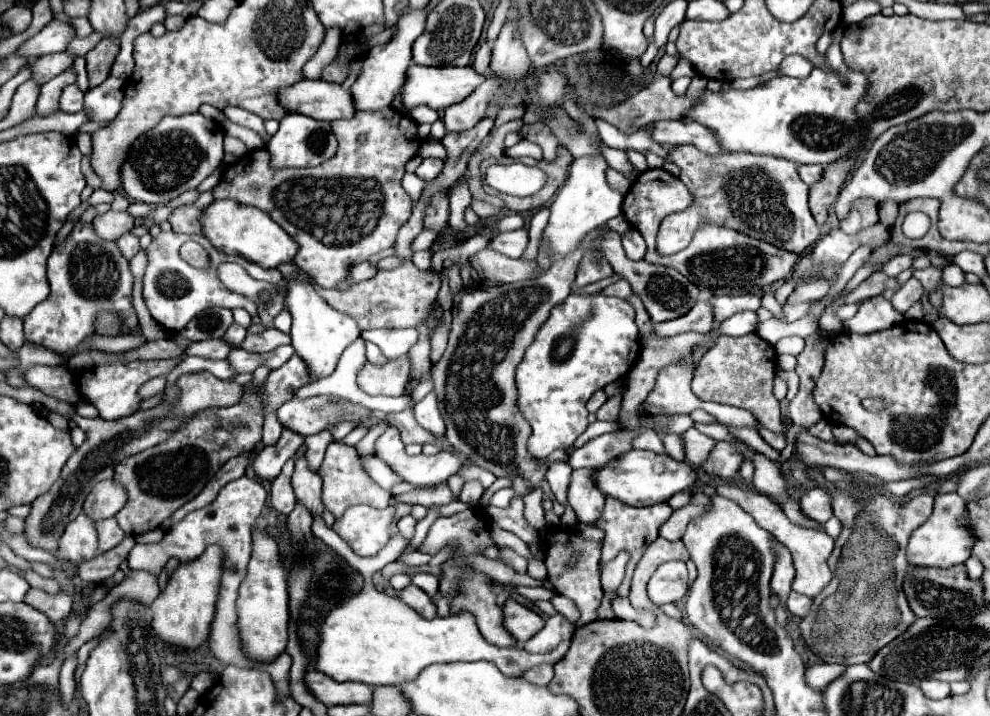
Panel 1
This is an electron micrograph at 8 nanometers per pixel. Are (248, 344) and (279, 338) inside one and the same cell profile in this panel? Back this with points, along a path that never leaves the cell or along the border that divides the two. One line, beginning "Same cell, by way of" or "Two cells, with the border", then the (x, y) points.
Same cell, by way of (262, 343)

